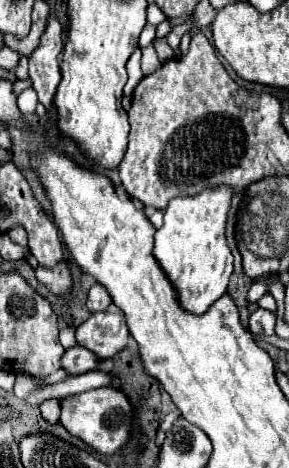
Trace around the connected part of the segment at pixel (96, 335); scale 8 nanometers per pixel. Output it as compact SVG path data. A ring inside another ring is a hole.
M111 304L105 312L95 312L91 314L89 320L85 320L79 328L77 328L77 342L89 350L93 350L101 360L115 356L117 352L121 352L127 346L129 340L129 330L127 330L127 322L125 322L125 314Z

